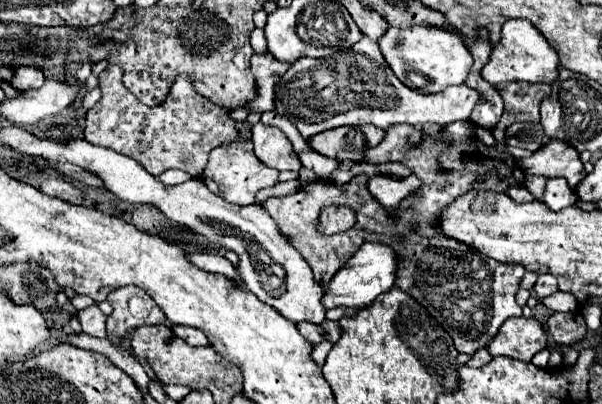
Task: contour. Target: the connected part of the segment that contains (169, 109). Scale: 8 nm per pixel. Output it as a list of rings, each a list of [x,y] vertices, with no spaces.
[[[109,65],[101,71],[99,85],[103,97],[87,113],[85,139],[139,161],[155,177],[167,169],[181,169],[191,177],[201,177],[209,151],[225,143],[251,139],[251,125],[247,121],[233,121],[229,107],[219,107],[199,95],[189,75],[179,77],[167,99],[155,107],[143,105],[127,91],[119,65]]]

